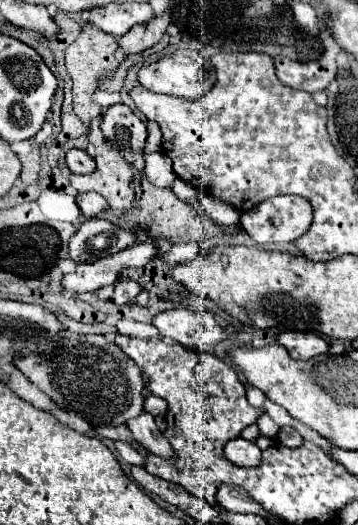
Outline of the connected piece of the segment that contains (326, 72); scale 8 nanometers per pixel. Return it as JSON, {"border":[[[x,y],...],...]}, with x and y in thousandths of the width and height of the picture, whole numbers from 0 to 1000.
{"border":[[[897,38],[885,46],[894,53],[894,74],[905,86],[899,110],[877,118],[832,118],[788,107],[760,107],[765,126],[771,126],[771,145],[788,160],[849,171],[849,175],[888,175],[911,171],[916,160],[939,145],[939,103],[950,99],[950,90],[925,70]]]}

